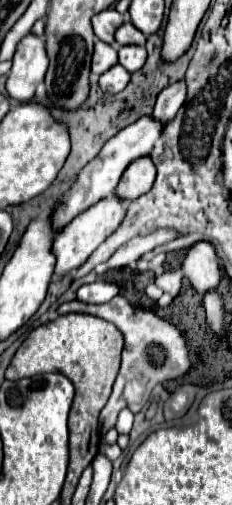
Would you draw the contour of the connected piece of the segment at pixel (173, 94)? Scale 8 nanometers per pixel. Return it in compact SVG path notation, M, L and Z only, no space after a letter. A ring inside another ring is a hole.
M175 82L171 86L167 86L159 96L157 96L157 104L151 116L155 116L155 120L159 120L163 126L169 124L175 114L179 112L179 108L185 102L185 84L183 82Z

